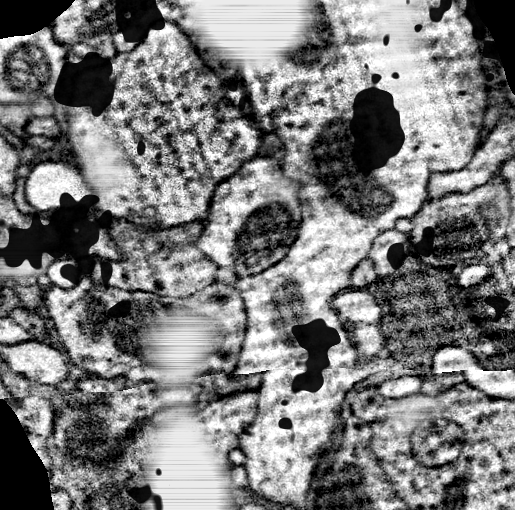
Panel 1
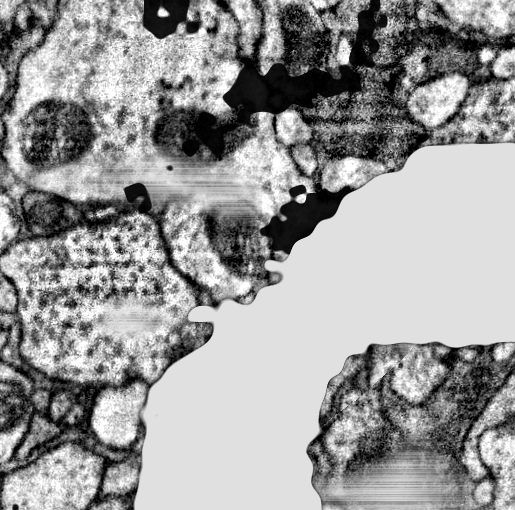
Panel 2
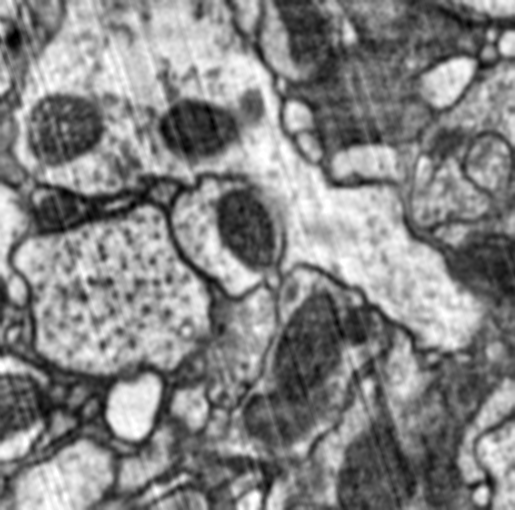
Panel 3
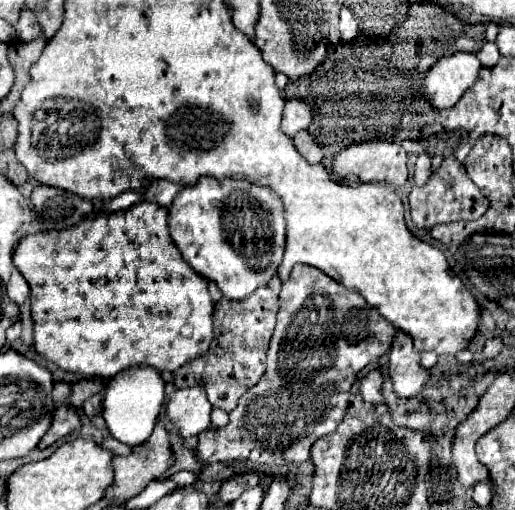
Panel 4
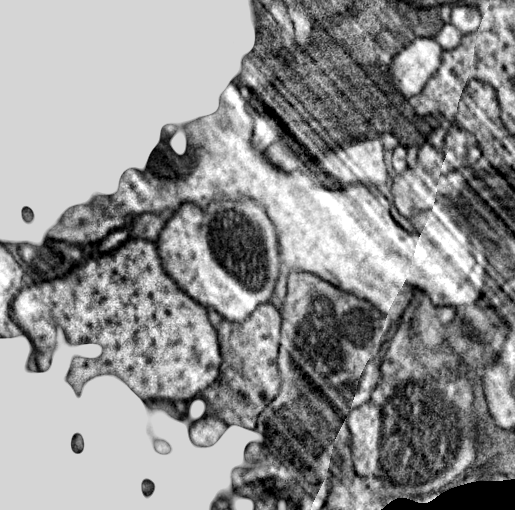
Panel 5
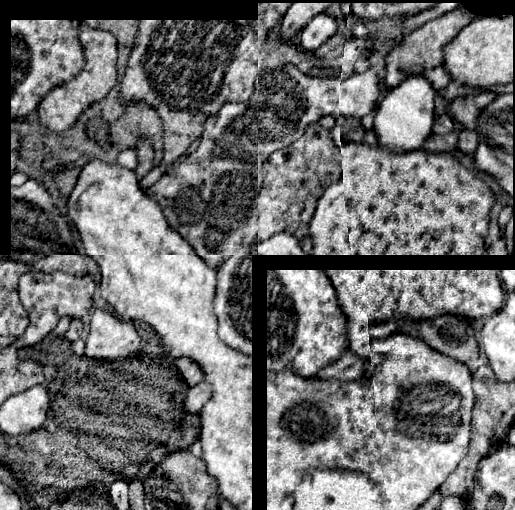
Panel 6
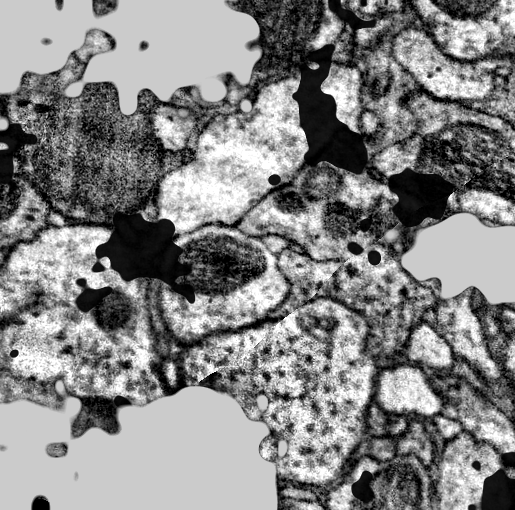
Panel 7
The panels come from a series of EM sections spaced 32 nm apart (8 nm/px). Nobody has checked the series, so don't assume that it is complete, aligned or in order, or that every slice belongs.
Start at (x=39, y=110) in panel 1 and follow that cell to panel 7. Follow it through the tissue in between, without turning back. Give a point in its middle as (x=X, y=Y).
(x=382, y=448)

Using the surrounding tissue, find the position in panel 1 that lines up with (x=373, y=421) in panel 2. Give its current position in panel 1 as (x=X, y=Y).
(x=144, y=415)

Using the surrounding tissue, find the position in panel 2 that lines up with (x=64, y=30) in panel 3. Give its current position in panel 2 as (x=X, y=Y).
(x=60, y=35)

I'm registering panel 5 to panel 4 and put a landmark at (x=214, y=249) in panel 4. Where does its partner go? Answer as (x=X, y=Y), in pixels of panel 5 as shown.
(x=208, y=274)

